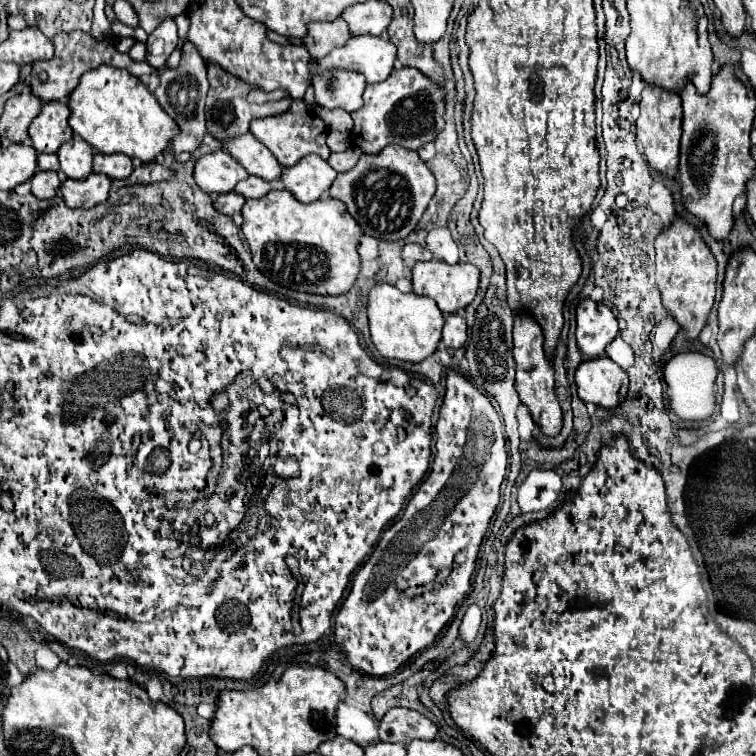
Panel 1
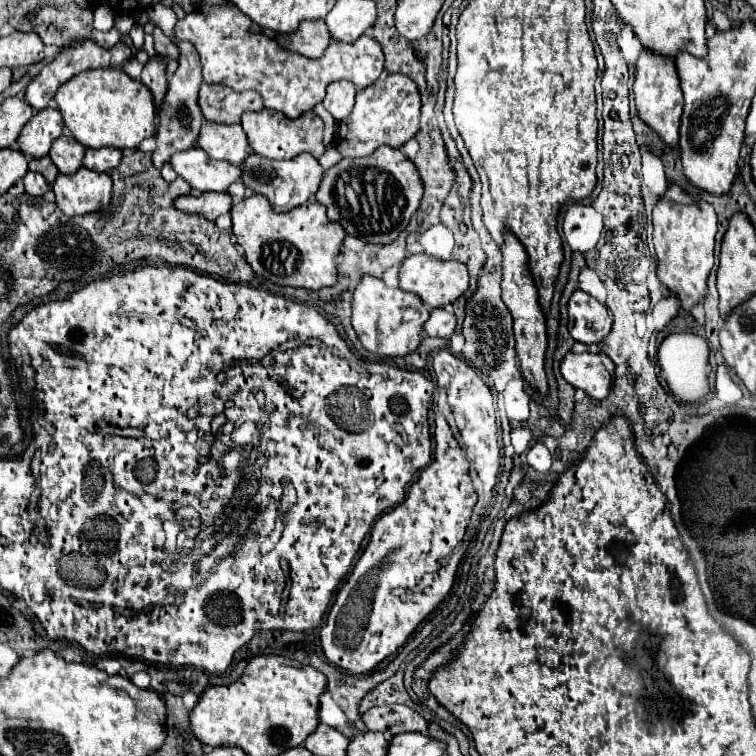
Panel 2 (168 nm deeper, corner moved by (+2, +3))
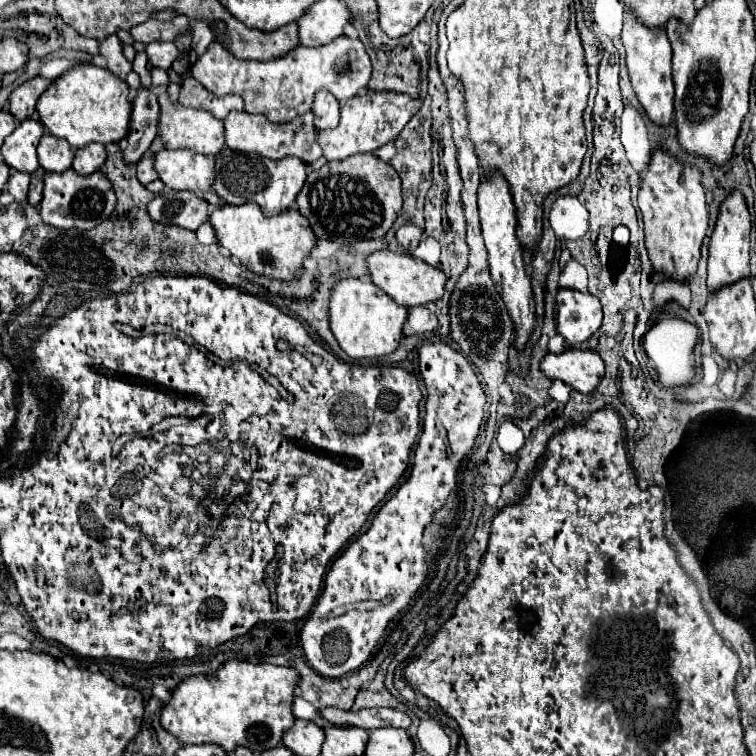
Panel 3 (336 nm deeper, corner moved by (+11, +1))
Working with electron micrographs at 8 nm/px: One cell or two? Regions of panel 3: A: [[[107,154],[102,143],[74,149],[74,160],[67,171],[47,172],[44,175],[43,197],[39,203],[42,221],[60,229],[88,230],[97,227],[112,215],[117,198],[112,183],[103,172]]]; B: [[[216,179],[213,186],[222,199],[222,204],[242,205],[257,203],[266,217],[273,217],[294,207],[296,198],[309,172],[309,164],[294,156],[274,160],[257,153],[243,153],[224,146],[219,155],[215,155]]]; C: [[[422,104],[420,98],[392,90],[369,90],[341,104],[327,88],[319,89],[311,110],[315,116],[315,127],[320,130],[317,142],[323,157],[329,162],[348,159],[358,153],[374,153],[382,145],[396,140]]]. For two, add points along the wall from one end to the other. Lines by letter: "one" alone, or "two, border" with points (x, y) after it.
A: two, border (71, 168), (74, 168), (80, 174), (89, 174), (95, 170), (102, 170)
B: one
C: two, border (342, 104), (336, 125), (332, 128), (320, 130)

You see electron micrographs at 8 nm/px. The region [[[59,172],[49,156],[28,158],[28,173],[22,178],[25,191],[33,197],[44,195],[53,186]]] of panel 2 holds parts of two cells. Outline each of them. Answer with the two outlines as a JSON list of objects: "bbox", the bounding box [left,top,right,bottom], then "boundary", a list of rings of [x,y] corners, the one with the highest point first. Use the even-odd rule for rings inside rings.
[{"bbox":[28,156,60,187],"boundary":[[[45,156],[42,159],[28,158],[28,171],[40,173],[40,175],[45,178],[45,181],[48,182],[48,186],[50,187],[53,186],[53,182],[55,182],[57,174],[60,172],[57,167],[55,167],[49,156]]]},{"bbox":[22,171,51,197],"boundary":[[[28,171],[22,180],[23,184],[25,184],[25,191],[33,197],[42,196],[51,188],[48,186],[48,182],[45,181],[45,178],[41,176],[40,173],[36,173],[34,171]]]}]

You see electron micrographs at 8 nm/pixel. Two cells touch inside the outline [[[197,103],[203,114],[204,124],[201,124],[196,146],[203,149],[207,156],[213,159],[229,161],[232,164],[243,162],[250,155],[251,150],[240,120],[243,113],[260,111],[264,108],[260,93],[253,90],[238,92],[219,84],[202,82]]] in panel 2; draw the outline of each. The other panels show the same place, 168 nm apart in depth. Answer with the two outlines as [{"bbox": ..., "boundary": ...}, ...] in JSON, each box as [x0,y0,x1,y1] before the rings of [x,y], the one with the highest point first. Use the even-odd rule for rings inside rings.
[{"bbox":[197,82,264,124],"boundary":[[[208,82],[200,85],[197,103],[204,120],[224,124],[240,124],[243,113],[264,108],[257,91],[238,92]]]},{"bbox":[196,120,251,164],"boundary":[[[206,120],[201,124],[196,146],[203,149],[207,156],[232,164],[240,164],[251,152],[242,125]]]}]

